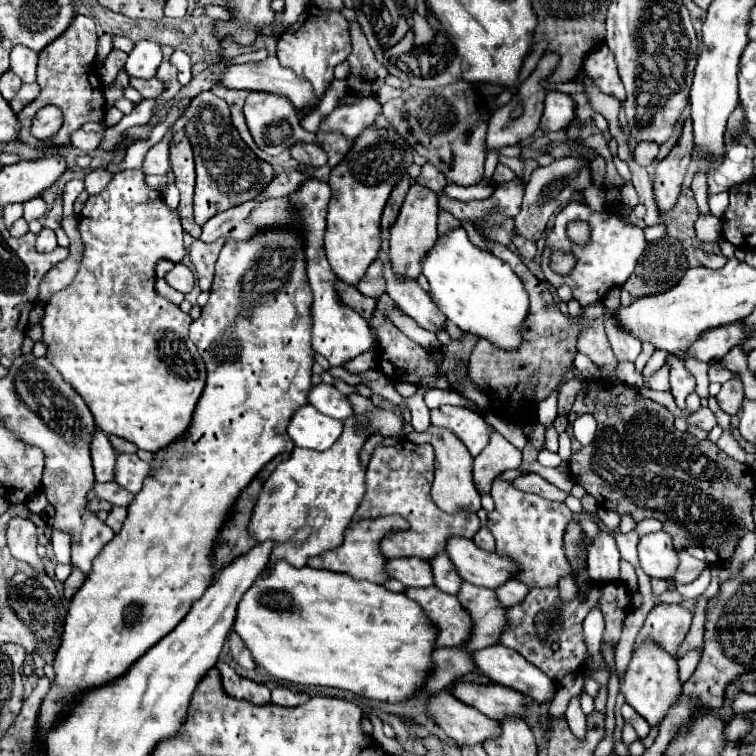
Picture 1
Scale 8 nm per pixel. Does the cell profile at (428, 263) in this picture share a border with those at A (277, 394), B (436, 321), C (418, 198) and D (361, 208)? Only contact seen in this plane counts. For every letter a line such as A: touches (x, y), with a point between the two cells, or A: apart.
A: apart
B: touches (436, 306)
C: touches (425, 253)
D: apart

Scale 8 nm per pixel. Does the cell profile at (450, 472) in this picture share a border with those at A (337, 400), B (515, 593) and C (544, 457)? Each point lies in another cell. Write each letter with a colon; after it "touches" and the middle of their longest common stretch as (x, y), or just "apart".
A: apart
B: apart
C: apart

